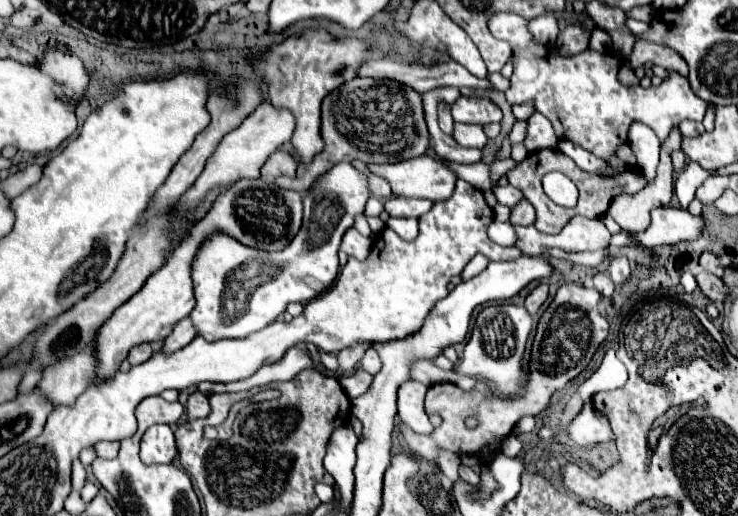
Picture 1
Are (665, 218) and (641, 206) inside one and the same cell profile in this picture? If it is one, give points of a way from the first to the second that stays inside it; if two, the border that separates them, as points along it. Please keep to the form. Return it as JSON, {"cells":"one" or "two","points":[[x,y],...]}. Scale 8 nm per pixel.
{"cells":"two","points":[[629,232],[645,231],[650,225],[652,210],[667,206]]}

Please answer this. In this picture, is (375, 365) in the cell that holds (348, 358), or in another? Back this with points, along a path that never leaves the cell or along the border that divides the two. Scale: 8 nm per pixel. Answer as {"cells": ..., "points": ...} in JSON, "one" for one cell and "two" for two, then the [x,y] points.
{"cells":"two","points":[[359,369],[360,360],[363,358],[365,351],[367,351],[368,348],[373,348]]}

